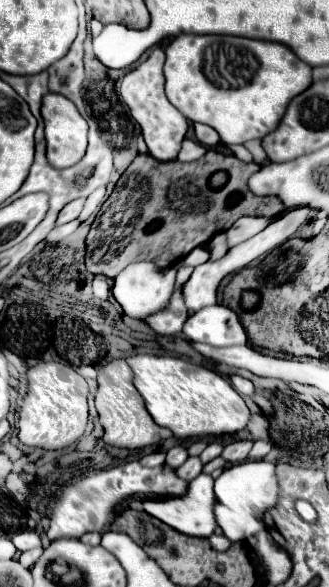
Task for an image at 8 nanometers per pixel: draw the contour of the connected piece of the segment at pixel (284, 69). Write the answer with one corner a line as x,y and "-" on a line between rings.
179,34
165,48
165,94
169,102
191,122
201,122
217,130
223,144
245,144
247,140
261,140
273,132
289,102
311,86
311,68
299,60
291,48
279,42
251,40
239,36
217,36
217,34

